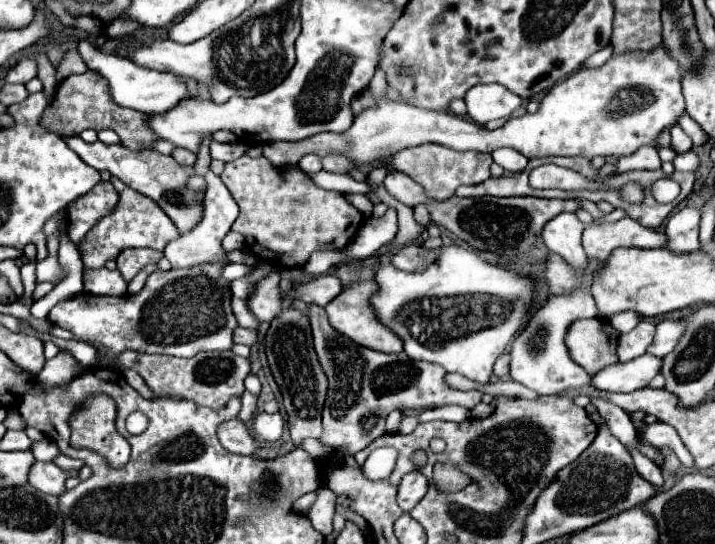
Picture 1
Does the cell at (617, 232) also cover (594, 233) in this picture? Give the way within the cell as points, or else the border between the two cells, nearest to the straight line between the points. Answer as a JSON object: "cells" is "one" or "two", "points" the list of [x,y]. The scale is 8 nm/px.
{"cells":"one","points":[[605,233]]}

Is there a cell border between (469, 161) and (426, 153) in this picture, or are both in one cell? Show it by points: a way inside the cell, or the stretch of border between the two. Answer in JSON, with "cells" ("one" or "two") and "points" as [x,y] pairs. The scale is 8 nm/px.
{"cells":"one","points":[[432,162]]}

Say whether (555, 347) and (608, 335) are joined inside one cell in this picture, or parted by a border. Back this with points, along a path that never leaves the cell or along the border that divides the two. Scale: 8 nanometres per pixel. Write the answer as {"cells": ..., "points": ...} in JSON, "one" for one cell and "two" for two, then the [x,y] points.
{"cells":"two","points":[[590,375],[572,359],[569,348],[565,344],[565,338],[575,320],[599,316]]}

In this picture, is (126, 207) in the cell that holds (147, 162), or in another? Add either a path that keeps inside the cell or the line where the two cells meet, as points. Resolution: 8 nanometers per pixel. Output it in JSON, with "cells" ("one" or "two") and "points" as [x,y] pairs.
{"cells":"two","points":[[113,176],[127,184],[129,188],[133,188],[133,190],[153,200],[173,221],[180,235]]}

